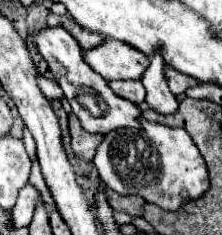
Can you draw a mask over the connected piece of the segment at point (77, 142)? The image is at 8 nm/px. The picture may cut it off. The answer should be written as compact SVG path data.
M69 113L69 135L71 135L71 149L73 149L75 157L81 161L93 161L95 151L103 141L103 135L87 133L79 125L79 119L73 113Z

